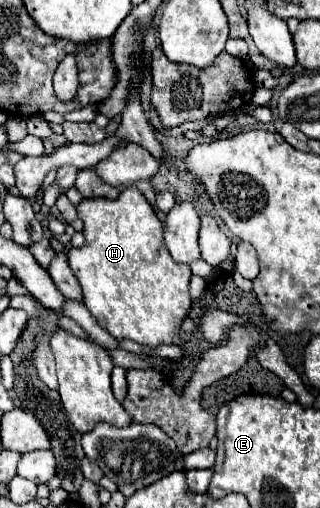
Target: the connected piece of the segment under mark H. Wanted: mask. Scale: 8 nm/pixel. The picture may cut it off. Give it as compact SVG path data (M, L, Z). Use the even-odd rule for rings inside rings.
M131 186L125 188L115 200L91 198L79 204L79 218L85 224L85 244L69 250L69 266L83 290L83 302L97 322L117 340L133 340L145 348L157 348L161 344L173 344L179 334L181 322L191 310L189 300L189 278L191 270L187 264L173 262L161 238L161 222L143 194Z

